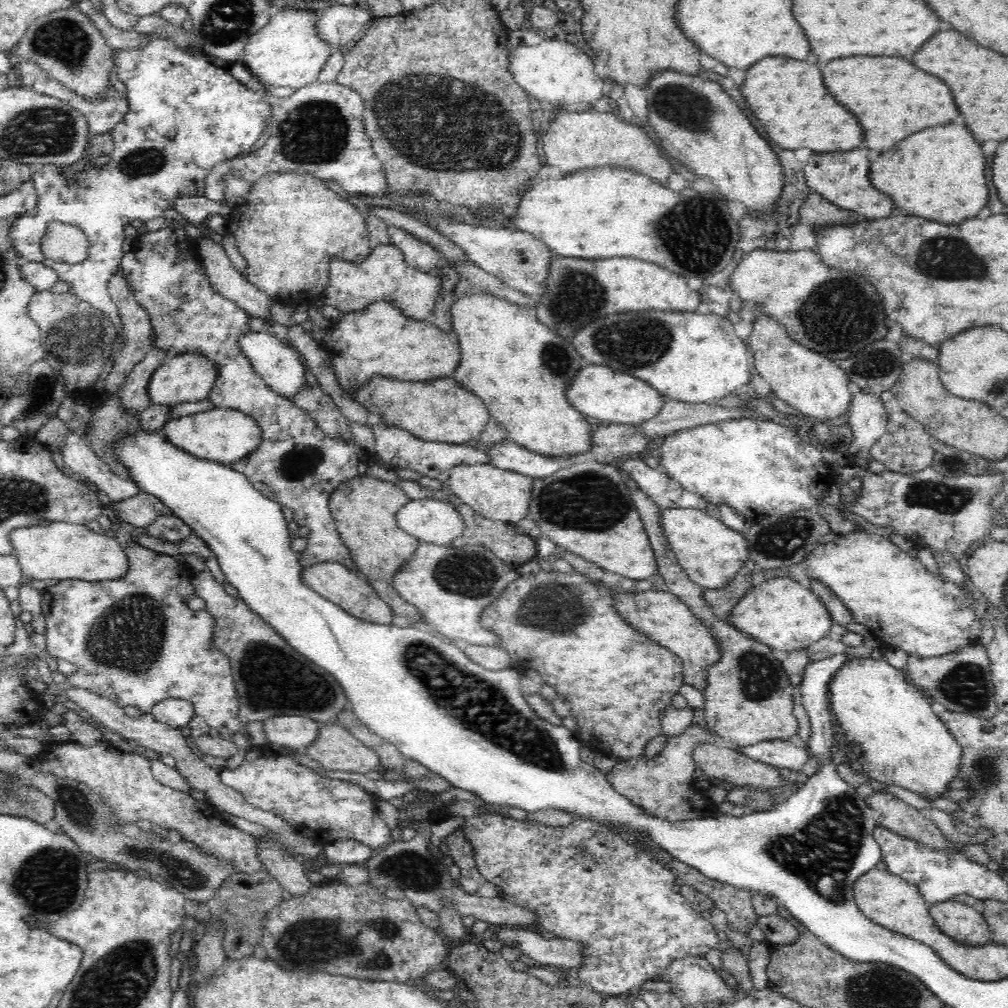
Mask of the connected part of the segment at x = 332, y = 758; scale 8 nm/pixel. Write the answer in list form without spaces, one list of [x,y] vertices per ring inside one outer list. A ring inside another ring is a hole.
[[[320,725],[320,736],[303,753],[328,770],[368,772],[379,767],[379,756],[342,725]]]

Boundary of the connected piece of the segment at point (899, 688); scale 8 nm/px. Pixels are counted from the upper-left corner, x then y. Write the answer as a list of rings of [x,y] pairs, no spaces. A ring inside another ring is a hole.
[[[848,657],[844,666],[832,676],[829,692],[831,710],[846,734],[846,741],[854,746],[851,756],[860,756],[864,766],[864,771],[860,772],[880,783],[912,790],[927,800],[938,800],[948,794],[950,784],[961,776],[964,749],[934,713],[922,691],[909,682],[904,669],[890,666],[884,657],[880,660]]]

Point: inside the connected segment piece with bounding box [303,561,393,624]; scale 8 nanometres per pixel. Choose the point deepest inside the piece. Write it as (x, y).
(349, 590)

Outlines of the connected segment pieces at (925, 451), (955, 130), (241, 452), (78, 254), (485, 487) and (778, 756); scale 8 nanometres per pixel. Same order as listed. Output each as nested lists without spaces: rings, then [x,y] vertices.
[[[890,411],[887,427],[878,442],[872,446],[870,452],[874,460],[885,464],[886,470],[898,473],[909,473],[931,466],[934,458],[932,436],[922,423],[913,419],[906,411]]]
[[[940,124],[934,128],[926,128],[898,142],[892,150],[882,152],[870,170],[870,178],[874,186],[886,194],[890,194],[898,208],[908,214],[922,216],[928,220],[938,220],[942,224],[960,224],[966,218],[974,218],[990,198],[988,180],[986,180],[986,156],[980,144],[974,140],[970,130],[962,124]]]
[[[214,407],[212,410],[170,419],[162,431],[176,447],[202,459],[227,464],[245,459],[262,444],[262,429],[258,421],[246,412],[229,408]]]
[[[50,220],[50,223],[45,225],[40,250],[43,251],[44,256],[51,259],[75,263],[84,260],[86,242],[86,235],[76,226]]]
[[[484,463],[455,466],[451,470],[448,484],[464,503],[469,504],[482,516],[516,524],[529,516],[534,481],[534,477],[502,470],[492,463]]]
[[[766,740],[749,747],[738,747],[737,750],[754,760],[761,760],[773,767],[788,768],[793,772],[800,772],[811,758],[806,746],[796,746],[783,740]]]

